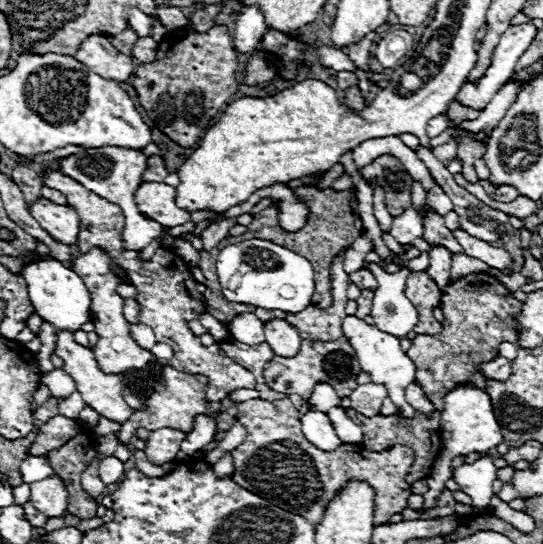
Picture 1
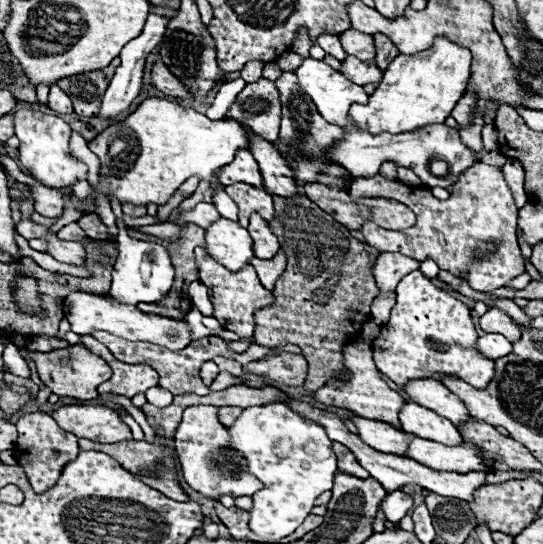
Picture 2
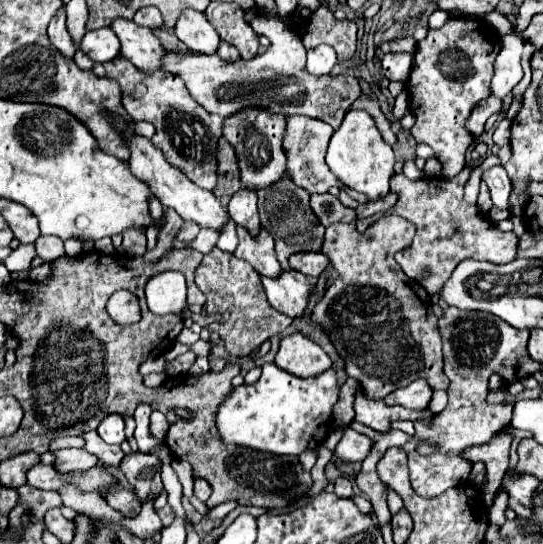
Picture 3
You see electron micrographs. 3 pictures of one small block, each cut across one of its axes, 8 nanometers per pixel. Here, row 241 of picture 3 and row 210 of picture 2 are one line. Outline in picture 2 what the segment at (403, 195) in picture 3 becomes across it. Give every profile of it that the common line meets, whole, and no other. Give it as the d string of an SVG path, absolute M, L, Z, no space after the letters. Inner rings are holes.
M482 162L474 164L460 174L448 200L434 198L426 186L412 190L410 186L398 180L386 180L380 174L376 174L376 178L356 178L350 186L350 196L354 200L368 196L394 198L408 208L416 208L418 220L408 230L382 230L372 222L362 224L360 230L366 244L378 248L380 252L398 252L418 262L430 258L440 266L440 270L448 270L458 278L464 278L476 292L492 292L502 288L524 272L524 262L516 242L518 208L500 168ZM484 242L494 242L494 250L482 258L476 258L476 248Z

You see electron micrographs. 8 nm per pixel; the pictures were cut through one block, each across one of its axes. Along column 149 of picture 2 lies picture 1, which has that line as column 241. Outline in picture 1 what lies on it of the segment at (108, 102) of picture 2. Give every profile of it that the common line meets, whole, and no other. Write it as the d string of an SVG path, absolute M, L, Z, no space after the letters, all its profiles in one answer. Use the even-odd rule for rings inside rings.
M256 6L246 8L240 18L236 20L236 30L234 30L234 46L242 56L254 54L258 44L262 42L266 24Z

